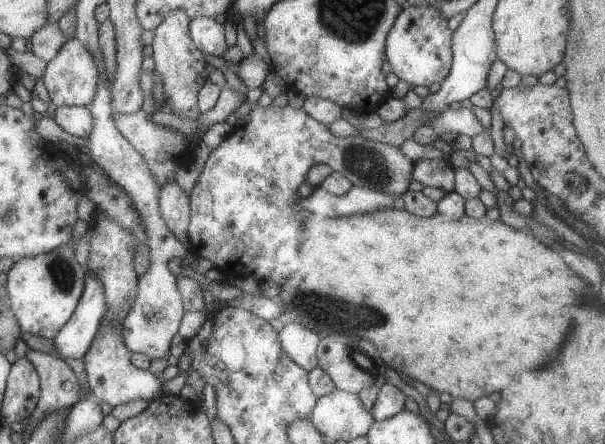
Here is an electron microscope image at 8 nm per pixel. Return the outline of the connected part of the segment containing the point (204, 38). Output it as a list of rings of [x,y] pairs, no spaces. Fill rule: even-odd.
[[[196,17],[189,20],[189,35],[194,46],[206,54],[222,57],[228,46],[224,38],[223,24],[210,17]]]

